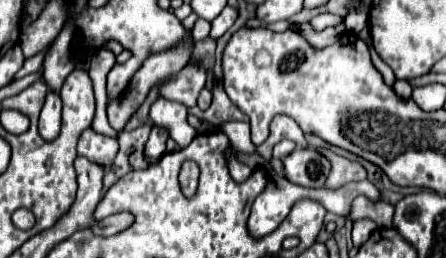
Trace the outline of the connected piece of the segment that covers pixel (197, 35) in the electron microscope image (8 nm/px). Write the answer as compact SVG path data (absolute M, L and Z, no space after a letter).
M198 19L196 25L194 25L194 29L192 29L194 41L200 41L200 39L208 37L208 33L210 33L210 23L206 19Z

